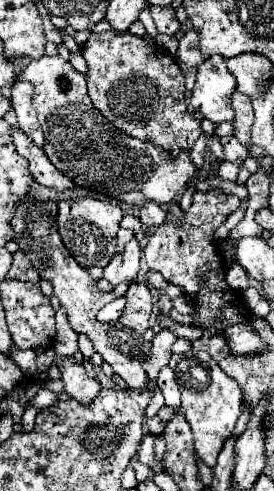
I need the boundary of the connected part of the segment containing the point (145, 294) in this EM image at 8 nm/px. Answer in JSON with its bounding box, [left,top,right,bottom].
[121,283,153,334]

